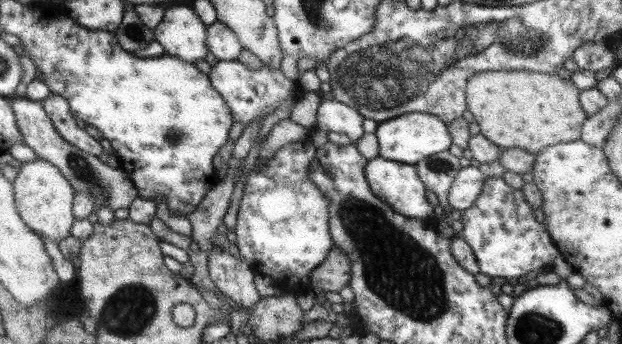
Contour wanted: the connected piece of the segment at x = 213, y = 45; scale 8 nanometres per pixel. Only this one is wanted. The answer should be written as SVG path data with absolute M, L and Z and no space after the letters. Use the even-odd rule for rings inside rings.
M221 22L211 24L205 30L205 44L217 61L233 61L237 59L241 46L235 34Z

